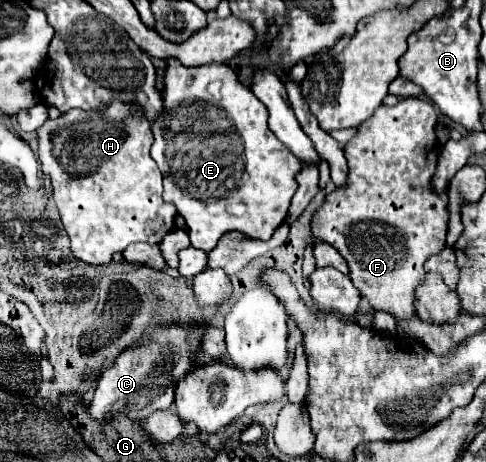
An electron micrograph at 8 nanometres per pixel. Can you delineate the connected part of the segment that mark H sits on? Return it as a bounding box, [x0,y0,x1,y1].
[36,100,178,266]

